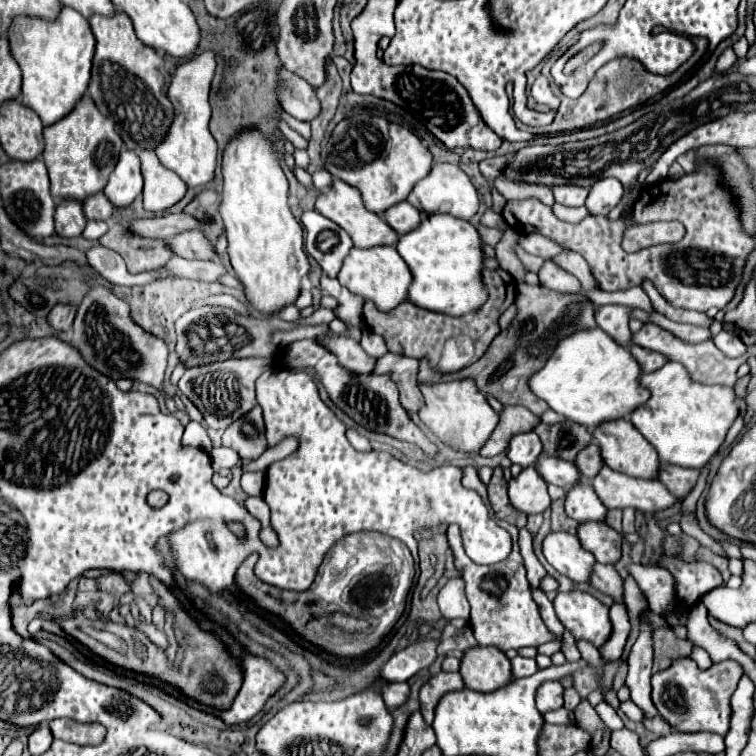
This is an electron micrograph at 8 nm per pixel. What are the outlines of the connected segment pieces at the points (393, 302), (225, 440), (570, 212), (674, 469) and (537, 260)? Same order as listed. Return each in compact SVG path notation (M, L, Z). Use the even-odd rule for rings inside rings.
M375 246L367 250L353 248L343 262L337 280L353 294L363 296L365 300L373 300L381 312L389 312L407 300L409 286L413 284L413 274L393 246Z
M253 406L245 416L235 420L223 434L221 438L223 446L229 446L241 454L241 458L255 460L259 458L265 448L265 426L263 426L263 416L261 416L261 406Z
M553 204L553 212L559 220L565 220L565 222L581 222L585 216L589 216L589 210L585 206L567 208L567 206L561 206L561 204Z
M661 464L661 472L659 472L659 480L669 488L669 492L673 492L677 498L687 496L697 480L701 476L701 470L693 470L693 468L681 468L681 466L671 466L671 464Z
M515 244L515 248L513 248L513 250L515 250L515 254L519 256L519 260L525 264L525 268L527 268L527 270L531 270L531 272L537 272L537 270L543 266L543 262L545 262L541 256L533 256L533 254L525 252L519 244Z

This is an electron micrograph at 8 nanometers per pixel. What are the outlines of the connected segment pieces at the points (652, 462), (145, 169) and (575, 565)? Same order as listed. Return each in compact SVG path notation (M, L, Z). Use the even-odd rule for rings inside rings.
M613 420L613 424L601 424L593 430L593 438L601 446L605 464L621 474L633 478L657 478L659 458L651 444L633 428L631 420Z
M141 152L141 174L145 178L143 204L149 212L165 212L175 206L187 192L185 182L169 168L165 168L155 152Z
M551 532L545 540L543 540L543 554L547 558L547 562L563 576L571 578L573 582L589 582L591 574L593 574L593 566L595 566L595 556L591 552L587 552L581 544L579 538L567 532Z

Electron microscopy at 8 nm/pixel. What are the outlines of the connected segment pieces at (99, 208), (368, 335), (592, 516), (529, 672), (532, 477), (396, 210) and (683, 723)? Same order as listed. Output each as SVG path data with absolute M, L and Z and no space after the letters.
M99 192L97 196L89 196L89 200L85 200L83 214L87 216L87 220L107 222L113 214L113 204L109 204L109 200L105 200L105 194Z
M363 330L361 346L363 346L363 350L365 350L369 356L373 356L373 358L379 358L379 356L383 356L383 354L387 352L387 346L385 346L383 336L379 336L379 334L371 332L371 330Z
M581 480L573 490L567 492L565 512L569 518L577 522L605 522L609 510L601 500L597 500L597 494L593 492L593 486L589 480Z
M515 656L515 658L511 660L511 666L513 666L513 674L515 674L517 678L533 676L533 674L539 670L535 658L523 658L523 656Z
M535 466L521 470L517 478L509 480L509 500L525 514L543 514L547 508L551 508L547 482Z
M401 202L401 204L395 204L393 208L389 208L385 214L383 214L385 222L391 224L391 228L395 232L399 232L401 236L415 230L419 224L421 224L421 212L417 208L413 208L409 202Z
M677 658L669 668L651 676L653 704L659 716L679 732L715 732L725 736L729 732L731 696L743 676L743 666L735 660L723 660L707 670L701 670L691 658Z

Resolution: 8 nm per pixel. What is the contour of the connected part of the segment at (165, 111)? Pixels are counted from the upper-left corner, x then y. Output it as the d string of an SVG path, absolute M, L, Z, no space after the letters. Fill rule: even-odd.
M123 12L115 14L113 18L91 16L89 24L91 24L91 30L93 30L93 36L95 36L97 44L95 44L91 84L87 88L87 96L95 102L95 106L101 114L113 118L115 130L123 138L123 142L129 150L135 150L135 152L155 150L165 140L165 136L167 136L167 132L173 124L173 118L175 118L173 102L167 98L167 88L169 88L169 82L171 82L171 74L165 70L165 60L157 54L155 48L145 46L137 38L129 16L125 16Z

